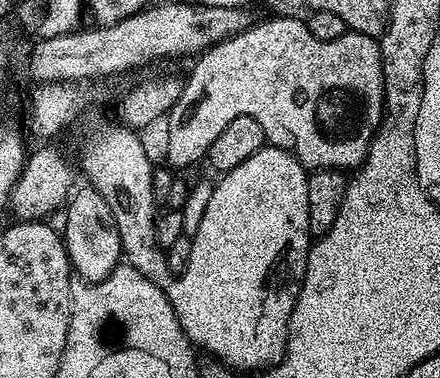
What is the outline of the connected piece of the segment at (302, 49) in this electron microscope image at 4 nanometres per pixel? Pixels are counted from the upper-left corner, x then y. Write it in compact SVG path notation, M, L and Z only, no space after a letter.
M296 17L257 20L246 31L199 54L196 66L184 81L178 103L166 114L168 121L167 164L180 171L195 161L205 160L210 143L230 119L250 115L262 123L265 142L291 153L305 170L339 169L355 171L366 159L372 136L384 117L384 76L380 43L375 37L346 31L338 39L323 41L310 35L307 24Z

